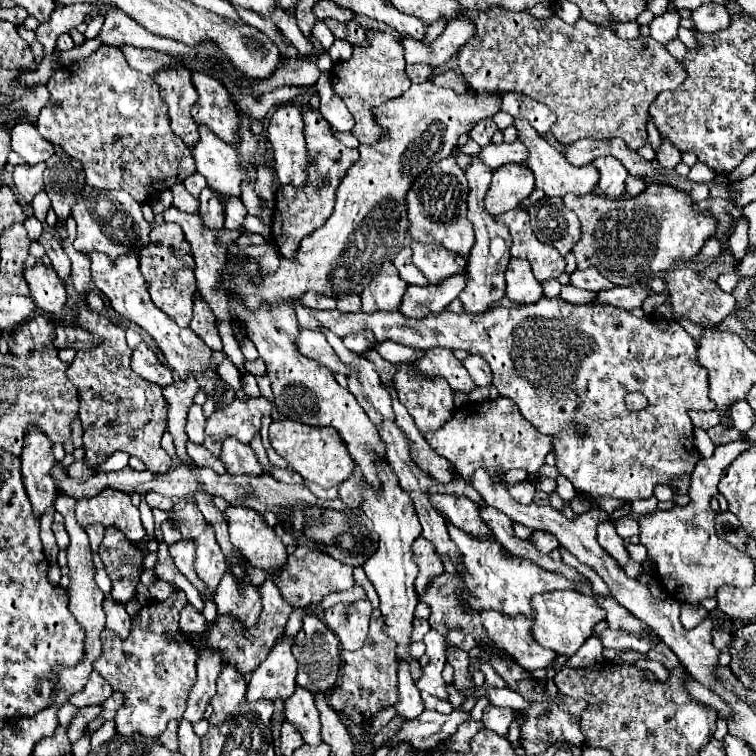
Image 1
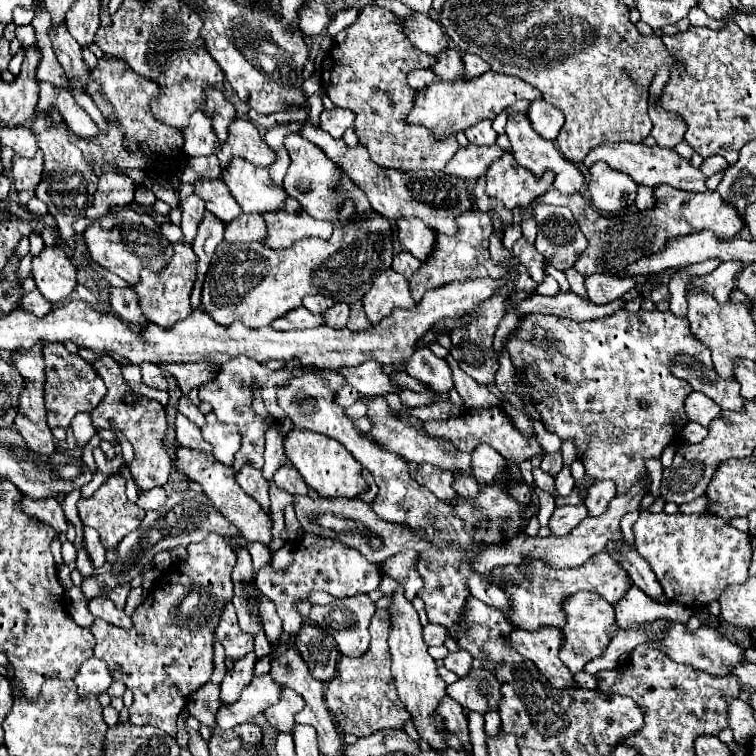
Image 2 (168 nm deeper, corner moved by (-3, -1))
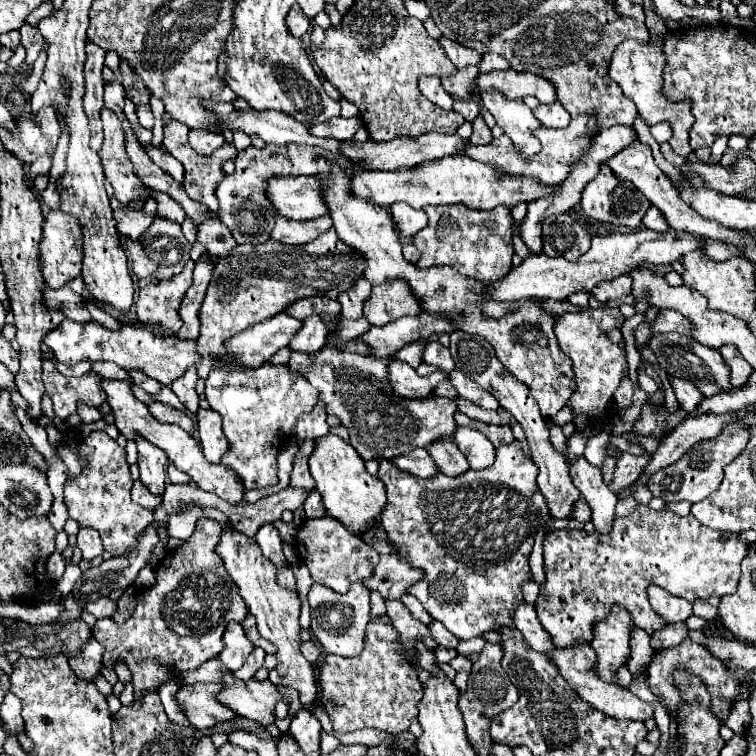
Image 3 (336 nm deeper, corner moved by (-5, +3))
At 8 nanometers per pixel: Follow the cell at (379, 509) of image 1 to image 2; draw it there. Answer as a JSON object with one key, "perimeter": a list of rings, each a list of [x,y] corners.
{"perimeter":[[[383,575],[381,591],[385,595],[393,595],[393,603],[389,607],[391,625],[393,625],[391,627],[391,637],[389,637],[389,649],[391,649],[391,657],[393,657],[391,671],[393,671],[393,677],[395,677],[399,699],[407,707],[407,711],[411,715],[411,721],[415,723],[419,735],[429,743],[431,751],[441,753],[441,751],[449,749],[449,745],[447,745],[447,733],[439,727],[439,723],[435,721],[435,715],[437,715],[437,707],[439,707],[441,699],[445,697],[447,683],[439,677],[435,659],[427,653],[427,645],[423,641],[423,627],[419,623],[419,615],[413,609],[411,601],[407,601],[403,597],[401,583],[397,583],[395,579],[389,579],[387,575]]]}

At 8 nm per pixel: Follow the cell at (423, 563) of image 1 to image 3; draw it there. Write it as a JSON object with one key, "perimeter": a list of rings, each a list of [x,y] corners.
{"perimeter":[[[381,555],[379,565],[375,567],[375,575],[365,579],[367,589],[377,589],[383,599],[399,599],[407,595],[407,589],[423,579],[423,571],[413,567],[401,555]]]}

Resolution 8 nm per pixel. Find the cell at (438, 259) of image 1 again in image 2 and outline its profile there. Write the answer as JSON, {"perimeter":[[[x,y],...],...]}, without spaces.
{"perimeter":[[[397,219],[397,239],[421,261],[431,255],[435,245],[435,233],[421,219]]]}

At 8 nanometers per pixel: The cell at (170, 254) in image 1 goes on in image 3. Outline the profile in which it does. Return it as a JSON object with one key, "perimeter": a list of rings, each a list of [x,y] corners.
{"perimeter":[[[189,261],[183,271],[167,281],[149,283],[139,291],[139,297],[135,301],[135,313],[139,321],[145,323],[159,323],[161,327],[167,327],[167,331],[179,331],[183,325],[183,319],[179,315],[179,305],[191,285],[191,273],[193,273],[195,261]]]}

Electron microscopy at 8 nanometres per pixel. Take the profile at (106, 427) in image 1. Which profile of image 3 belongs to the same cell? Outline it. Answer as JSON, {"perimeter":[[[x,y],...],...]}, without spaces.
{"perimeter":[[[137,437],[135,439],[137,447],[139,447],[139,473],[141,473],[141,481],[143,485],[155,493],[155,495],[163,495],[165,491],[165,467],[169,463],[167,455],[163,449],[151,445],[147,439]]]}

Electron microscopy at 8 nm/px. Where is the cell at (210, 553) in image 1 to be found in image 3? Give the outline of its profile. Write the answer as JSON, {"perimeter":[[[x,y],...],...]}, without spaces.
{"perimeter":[[[199,519],[195,533],[175,551],[169,551],[155,571],[155,585],[137,593],[137,607],[125,623],[115,623],[113,619],[97,619],[93,627],[93,637],[105,647],[105,667],[115,667],[119,663],[127,665],[133,673],[135,701],[143,703],[149,691],[159,691],[161,685],[169,683],[169,675],[181,675],[189,669],[201,667],[205,661],[217,657],[223,651],[221,635],[225,625],[231,621],[243,621],[247,615],[247,605],[239,595],[233,579],[227,577],[223,559],[215,553],[215,547],[223,535],[223,529],[213,519]]]}

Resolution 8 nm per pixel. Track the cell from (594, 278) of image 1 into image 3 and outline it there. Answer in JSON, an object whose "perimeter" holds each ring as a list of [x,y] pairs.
{"perimeter":[[[627,273],[615,277],[611,281],[603,281],[591,291],[591,295],[595,295],[595,299],[601,301],[601,303],[629,295],[629,293],[631,293],[631,275],[627,275]]]}

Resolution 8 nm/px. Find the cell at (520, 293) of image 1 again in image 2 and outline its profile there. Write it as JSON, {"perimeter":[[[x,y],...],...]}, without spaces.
{"perimeter":[[[521,237],[515,245],[513,245],[513,255],[517,257],[517,261],[521,265],[525,265],[529,269],[529,275],[541,283],[545,279],[545,273],[543,273],[543,261],[545,257],[535,249],[535,245],[529,245],[525,237]]]}

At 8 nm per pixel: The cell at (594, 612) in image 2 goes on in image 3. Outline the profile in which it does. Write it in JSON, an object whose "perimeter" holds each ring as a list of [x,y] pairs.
{"perimeter":[[[621,605],[611,607],[609,615],[595,623],[591,647],[597,653],[597,661],[593,665],[593,673],[607,681],[615,683],[615,669],[625,665],[629,659],[629,631],[631,631],[631,617],[627,609]]]}

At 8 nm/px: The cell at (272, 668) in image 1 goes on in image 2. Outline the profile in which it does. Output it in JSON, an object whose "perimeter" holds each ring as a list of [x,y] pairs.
{"perimeter":[[[271,675],[255,677],[241,691],[241,697],[233,705],[225,705],[225,703],[219,705],[219,709],[215,713],[215,721],[221,729],[231,729],[235,725],[247,723],[257,713],[261,713],[267,707],[271,707],[273,703],[277,703],[279,693],[281,693],[281,685],[277,685],[271,679]]]}

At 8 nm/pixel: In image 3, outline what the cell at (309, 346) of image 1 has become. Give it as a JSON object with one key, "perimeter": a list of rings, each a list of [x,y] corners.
{"perimeter":[[[393,359],[387,365],[387,371],[389,371],[389,383],[395,395],[401,395],[407,399],[421,399],[423,395],[431,395],[437,383],[443,381],[443,371],[435,371],[429,377],[419,377],[411,365],[399,359]]]}

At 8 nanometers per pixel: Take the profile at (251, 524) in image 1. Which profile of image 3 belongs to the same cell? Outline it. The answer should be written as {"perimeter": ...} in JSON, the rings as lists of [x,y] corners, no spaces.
{"perimeter":[[[105,379],[105,381],[103,381],[103,389],[105,389],[105,393],[107,393],[107,403],[109,403],[111,409],[113,409],[115,425],[117,425],[117,429],[119,429],[121,435],[125,435],[127,439],[133,439],[135,433],[143,435],[143,437],[145,437],[147,441],[151,441],[155,447],[163,449],[163,451],[167,453],[169,461],[171,461],[177,469],[181,469],[183,473],[187,473],[201,489],[217,493],[221,499],[229,501],[231,505],[243,503],[243,497],[245,497],[245,485],[243,485],[243,481],[235,475],[235,471],[231,471],[229,467],[221,467],[221,465],[209,463],[209,461],[205,459],[203,451],[201,451],[201,445],[199,445],[189,433],[185,433],[181,427],[159,423],[159,421],[149,413],[147,405],[133,397],[131,385],[129,385],[127,381]]]}

